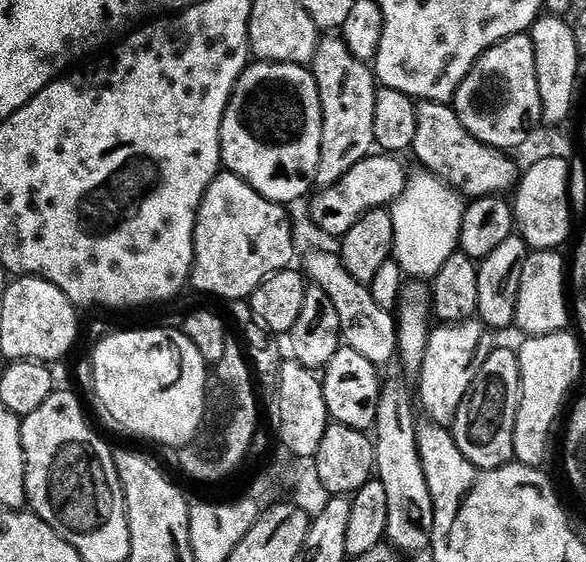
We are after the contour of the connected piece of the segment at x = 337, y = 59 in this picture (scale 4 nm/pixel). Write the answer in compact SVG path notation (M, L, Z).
M321 38L314 56L314 74L320 87L324 110L324 141L320 150L320 164L315 186L332 187L358 161L367 159L376 147L376 92L378 80L373 68L363 59L356 59L343 38Z

